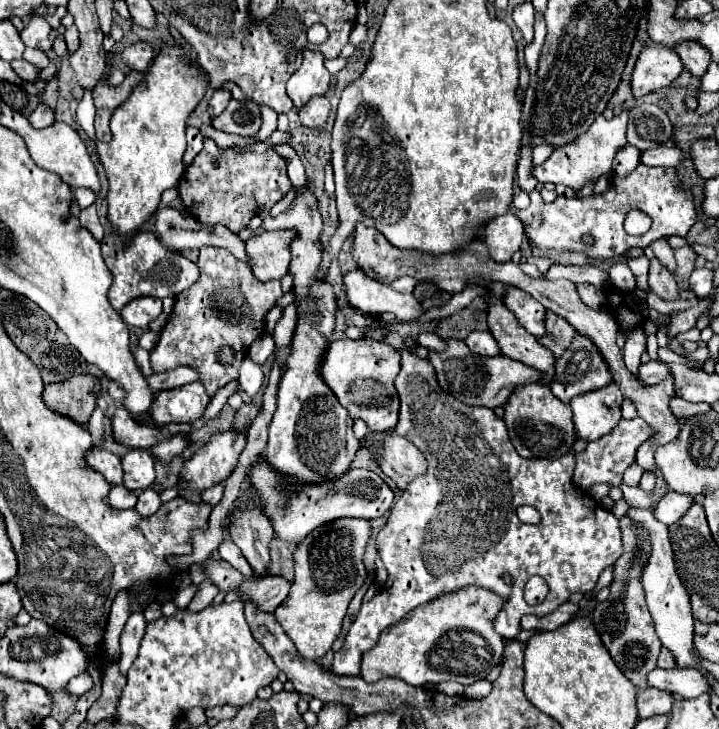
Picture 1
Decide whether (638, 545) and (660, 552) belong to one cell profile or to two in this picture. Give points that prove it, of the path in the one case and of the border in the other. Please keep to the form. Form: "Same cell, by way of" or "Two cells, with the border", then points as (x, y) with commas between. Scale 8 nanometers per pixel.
Two cells, with the border (645, 527), (645, 529), (648, 529), (649, 539), (652, 541), (652, 547), (648, 565), (645, 565), (644, 568)

